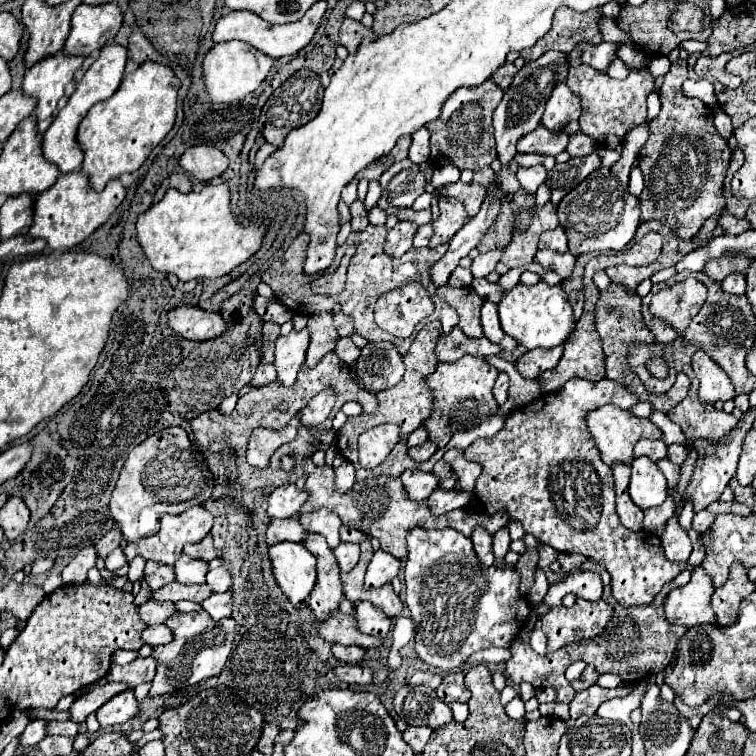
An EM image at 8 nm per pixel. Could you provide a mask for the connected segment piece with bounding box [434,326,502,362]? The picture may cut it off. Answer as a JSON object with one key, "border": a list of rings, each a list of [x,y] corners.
{"border":[[[454,326],[448,334],[440,334],[436,348],[434,348],[438,362],[456,362],[464,354],[478,354],[478,356],[492,356],[500,354],[500,344],[492,344],[486,338],[466,338],[458,326]]]}

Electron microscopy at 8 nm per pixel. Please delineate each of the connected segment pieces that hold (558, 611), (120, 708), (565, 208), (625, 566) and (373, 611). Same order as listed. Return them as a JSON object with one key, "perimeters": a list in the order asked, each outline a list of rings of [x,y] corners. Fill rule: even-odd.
{"perimeters":[[[[578,598],[574,606],[558,606],[542,616],[542,630],[548,638],[546,656],[566,644],[594,638],[602,632],[612,616],[612,606],[604,600],[588,602]]],[[[124,690],[124,692],[112,696],[106,704],[102,704],[96,710],[96,718],[102,728],[110,728],[110,726],[130,720],[132,716],[136,716],[136,712],[138,712],[138,702],[136,702],[132,690]]],[[[648,124],[632,128],[624,140],[626,146],[622,148],[620,160],[614,166],[602,166],[596,172],[592,172],[584,182],[580,182],[580,186],[570,190],[570,194],[566,194],[562,202],[556,206],[560,224],[564,226],[568,236],[568,248],[574,256],[596,250],[620,252],[634,238],[634,232],[640,222],[640,208],[638,198],[628,192],[628,174],[646,140]]],[[[574,378],[562,390],[542,394],[534,402],[510,412],[506,416],[504,428],[492,438],[474,440],[464,450],[464,458],[474,460],[482,466],[482,474],[476,482],[476,492],[478,500],[486,504],[488,514],[494,514],[496,510],[504,508],[508,510],[510,518],[520,520],[524,532],[532,534],[538,542],[548,544],[558,552],[584,554],[586,558],[604,566],[612,576],[612,594],[622,606],[650,604],[666,582],[670,582],[684,568],[692,570],[692,566],[688,562],[674,564],[666,560],[660,546],[660,538],[656,534],[632,532],[622,526],[614,504],[616,494],[612,470],[600,460],[598,448],[584,422],[588,410],[594,410],[610,402],[630,410],[638,402],[638,398],[632,392],[628,392],[622,384],[608,378],[602,378],[600,382]]],[[[358,602],[354,604],[354,622],[356,628],[364,634],[372,634],[378,638],[384,638],[392,626],[392,620],[374,604],[370,602]]]]}

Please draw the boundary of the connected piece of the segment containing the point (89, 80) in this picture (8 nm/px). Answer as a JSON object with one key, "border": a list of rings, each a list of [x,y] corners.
{"border":[[[106,44],[106,46],[100,50],[98,60],[86,70],[86,74],[82,76],[82,80],[76,84],[76,90],[74,90],[74,94],[68,98],[68,104],[58,112],[58,116],[54,118],[54,122],[50,124],[50,128],[44,132],[44,142],[42,142],[44,158],[46,158],[48,162],[56,164],[62,174],[76,172],[76,170],[80,168],[80,164],[82,164],[82,150],[78,148],[78,142],[76,142],[78,124],[82,122],[82,118],[88,114],[88,110],[90,110],[96,102],[108,100],[108,98],[118,90],[118,86],[120,86],[120,82],[122,82],[126,58],[128,58],[128,52],[126,52],[124,46],[120,46],[120,44]]]}

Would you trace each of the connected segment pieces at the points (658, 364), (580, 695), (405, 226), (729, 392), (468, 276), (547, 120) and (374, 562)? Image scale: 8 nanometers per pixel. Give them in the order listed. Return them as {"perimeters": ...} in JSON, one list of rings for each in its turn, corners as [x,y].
{"perimeters":[[[[654,357],[646,362],[646,367],[654,376],[665,378],[668,374],[668,367],[661,357]]],[[[620,684],[618,688],[600,688],[600,686],[590,686],[586,690],[576,692],[574,700],[570,702],[570,716],[576,720],[580,714],[596,714],[596,708],[610,700],[610,698],[618,698],[618,696],[626,696],[630,694],[630,686],[628,684]]],[[[398,222],[388,232],[388,238],[386,238],[386,244],[384,244],[384,252],[388,256],[394,256],[394,258],[400,258],[402,254],[406,254],[412,248],[412,236],[414,236],[416,228],[418,228],[416,224]]],[[[698,350],[692,356],[692,368],[696,372],[696,376],[700,378],[700,388],[698,388],[698,398],[702,402],[716,402],[716,400],[730,400],[734,398],[734,386],[730,382],[730,378],[726,376],[726,372],[722,372],[722,368],[718,368],[714,364],[714,360],[708,360],[710,356],[706,356],[706,352]]],[[[456,268],[448,280],[450,288],[464,288],[464,286],[470,286],[472,284],[472,272],[470,270],[464,270],[464,268]]],[[[558,84],[552,96],[546,102],[546,110],[542,116],[542,124],[550,132],[560,132],[572,120],[580,118],[580,104],[578,98],[570,92],[566,84]]],[[[376,550],[370,564],[368,564],[368,572],[366,572],[366,588],[380,588],[388,582],[392,582],[398,576],[400,570],[400,560],[394,558],[388,552]]]]}

